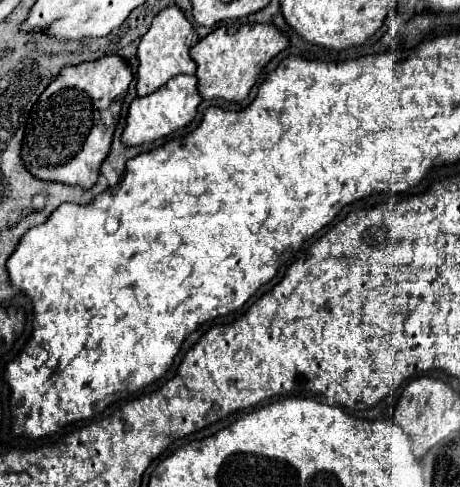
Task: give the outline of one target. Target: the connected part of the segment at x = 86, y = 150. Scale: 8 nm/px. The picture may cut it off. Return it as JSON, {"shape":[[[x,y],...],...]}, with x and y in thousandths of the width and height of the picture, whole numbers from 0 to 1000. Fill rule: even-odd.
{"shape":[[[254,113],[137,138],[63,232],[46,290],[46,331],[54,347],[89,372],[198,388],[215,363],[215,339],[237,318],[241,281],[263,236],[259,216],[285,162],[289,154],[276,129]]]}

